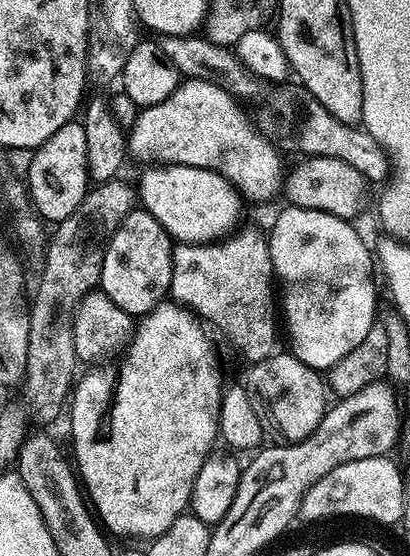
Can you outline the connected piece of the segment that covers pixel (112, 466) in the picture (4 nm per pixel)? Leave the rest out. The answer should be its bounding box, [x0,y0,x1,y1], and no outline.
[69,302,221,534]

